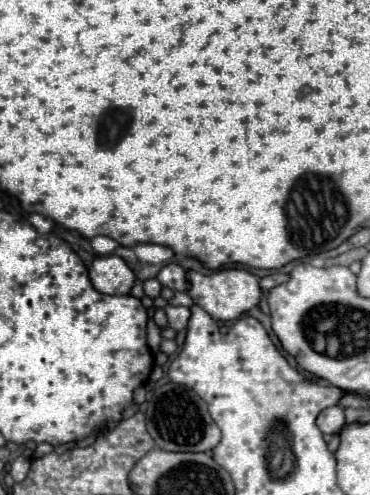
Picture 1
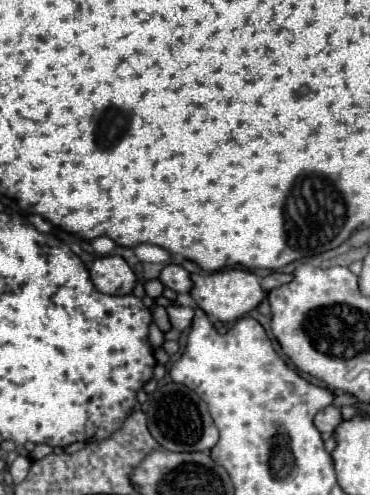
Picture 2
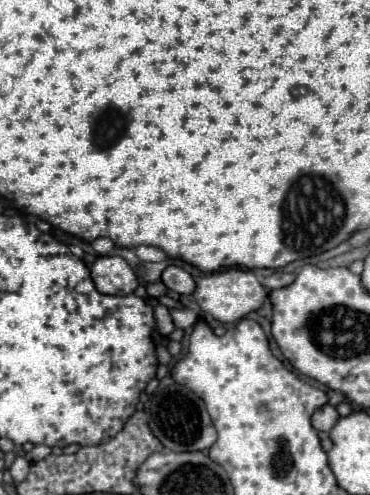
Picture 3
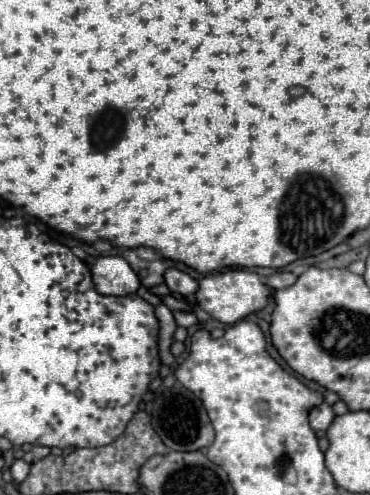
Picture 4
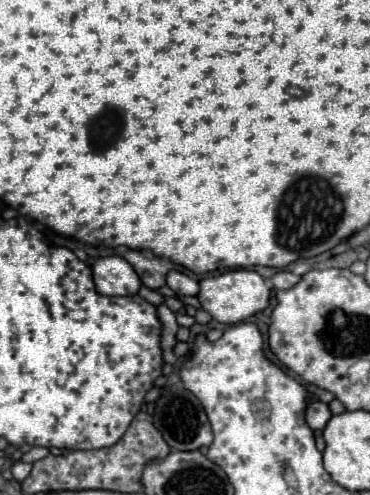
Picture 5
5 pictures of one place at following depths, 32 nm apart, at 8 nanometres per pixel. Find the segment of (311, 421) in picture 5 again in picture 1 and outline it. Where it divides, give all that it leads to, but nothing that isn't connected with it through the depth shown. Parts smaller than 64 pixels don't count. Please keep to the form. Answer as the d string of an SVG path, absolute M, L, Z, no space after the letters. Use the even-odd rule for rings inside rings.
M330 406L326 410L322 410L316 418L316 426L324 432L324 434L338 434L340 428L346 424L344 420L344 412L338 406Z

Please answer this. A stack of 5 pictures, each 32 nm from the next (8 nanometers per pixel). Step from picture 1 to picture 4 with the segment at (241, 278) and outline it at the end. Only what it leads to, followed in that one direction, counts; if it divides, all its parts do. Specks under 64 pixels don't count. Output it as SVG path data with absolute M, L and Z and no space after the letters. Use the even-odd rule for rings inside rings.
M226 270L222 274L204 276L198 282L198 292L194 294L198 306L206 310L214 320L222 324L234 324L244 320L246 316L262 310L270 298L270 288L260 280L256 272L250 270Z

